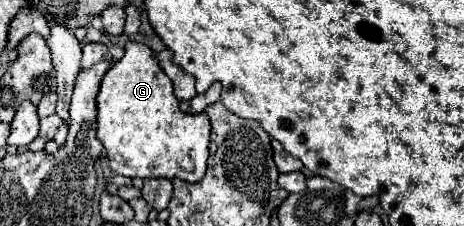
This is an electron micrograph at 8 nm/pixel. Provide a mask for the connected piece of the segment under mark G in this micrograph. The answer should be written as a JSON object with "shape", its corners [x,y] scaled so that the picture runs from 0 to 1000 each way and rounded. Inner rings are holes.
{"shape":[[[276,181],[267,252],[224,332],[211,412],[211,615],[220,624],[237,748],[272,783],[384,783],[427,801],[440,783],[453,642],[453,535],[444,500],[392,500],[366,350],[345,305],[336,243],[310,190]]]}

